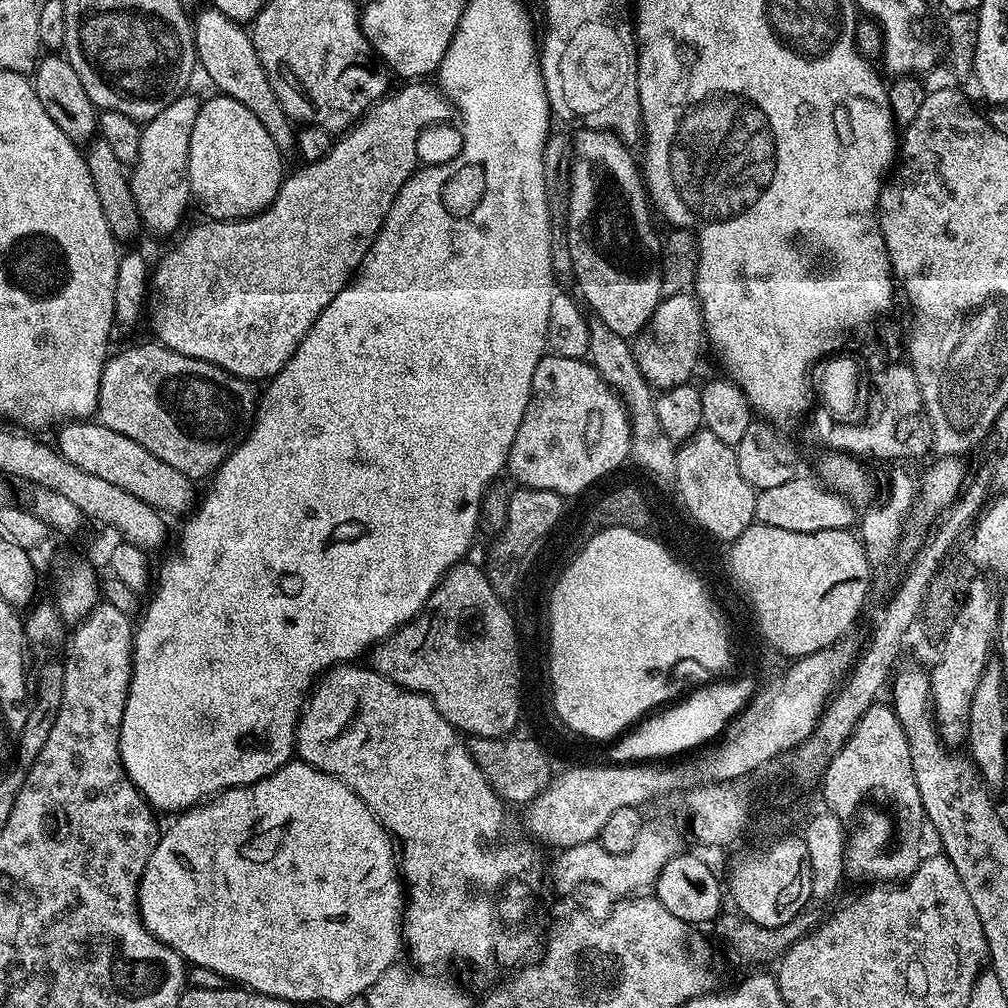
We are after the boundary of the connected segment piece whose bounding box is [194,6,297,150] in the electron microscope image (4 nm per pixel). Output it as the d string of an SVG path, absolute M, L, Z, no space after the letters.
M205 6L197 16L194 16L194 39L196 42L196 59L199 67L204 68L206 75L212 79L212 84L217 93L234 98L234 102L242 102L258 122L262 122L262 127L270 138L274 138L274 146L281 150L292 150L296 146L296 133L293 121L288 119L286 110L282 110L282 102L278 102L278 94L270 87L270 78L266 78L266 70L262 70L262 62L258 58L258 50L254 46L249 29L243 23L226 18L217 8Z

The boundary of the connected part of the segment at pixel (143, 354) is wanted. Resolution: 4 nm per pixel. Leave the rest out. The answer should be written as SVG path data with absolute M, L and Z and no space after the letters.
M159 342L151 343L124 348L117 356L115 353L105 360L95 415L99 423L105 424L110 430L126 434L126 438L134 438L134 442L138 442L138 446L146 446L154 458L162 458L162 462L174 466L174 470L186 474L194 482L200 482L203 476L211 477L236 449L237 444L248 435L256 418L258 392L252 389L255 387L249 381L210 362L178 354Z

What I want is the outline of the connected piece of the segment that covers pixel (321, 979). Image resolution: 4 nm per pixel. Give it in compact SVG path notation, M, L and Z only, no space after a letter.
M296 758L253 784L241 788L227 788L177 815L172 825L163 829L150 862L140 879L138 902L140 917L152 934L170 946L189 965L199 969L209 968L253 992L261 992L274 998L292 1001L293 1005L321 1000L324 1004L341 1006L348 1000L363 997L369 988L382 978L386 969L397 963L396 955L402 952L404 939L404 910L406 888L398 867L398 848L387 828L379 818L338 778L318 770Z

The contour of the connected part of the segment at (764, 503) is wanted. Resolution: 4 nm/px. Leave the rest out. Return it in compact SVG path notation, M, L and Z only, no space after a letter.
M798 474L790 482L782 482L782 486L759 489L754 506L755 523L799 532L851 529L858 520L857 505L846 499L842 493L833 492L815 475L812 476Z

